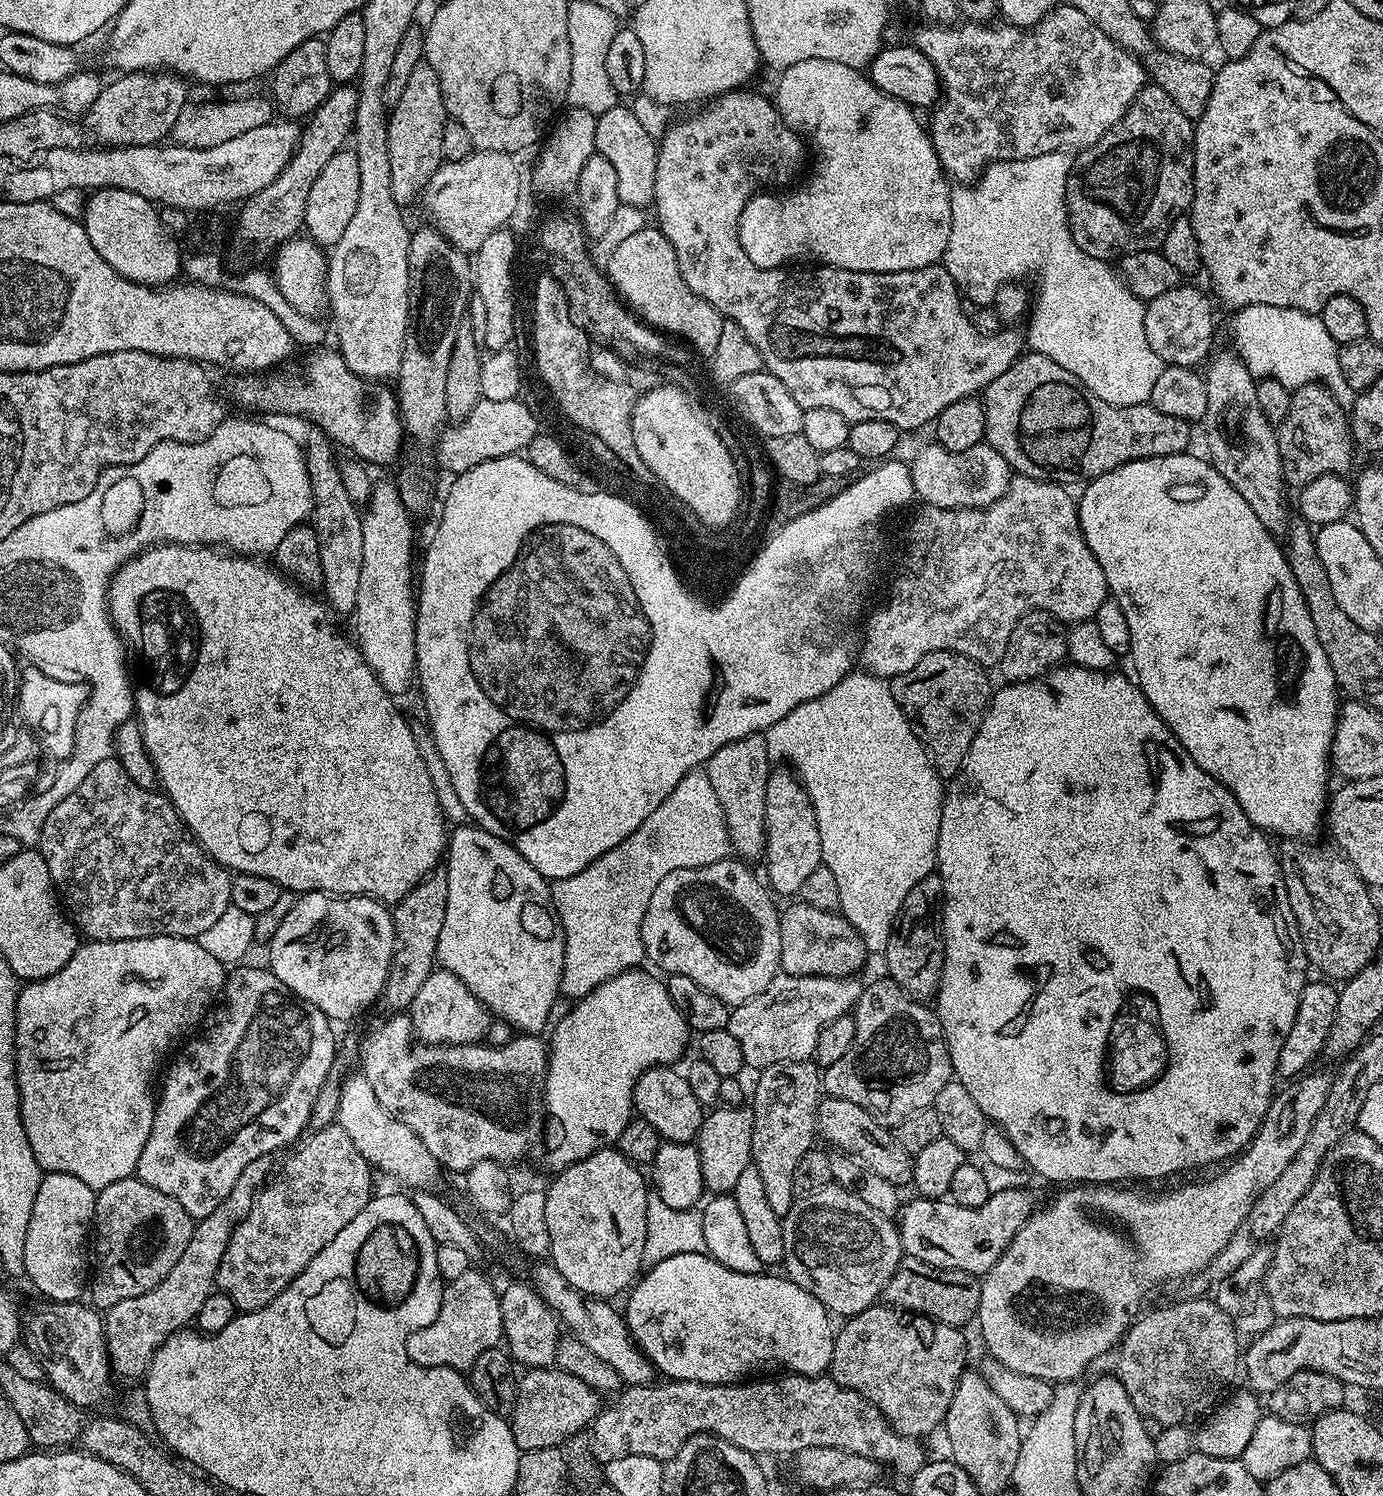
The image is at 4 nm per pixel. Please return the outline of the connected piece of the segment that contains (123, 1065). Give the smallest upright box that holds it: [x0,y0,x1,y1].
[16,936,212,1190]

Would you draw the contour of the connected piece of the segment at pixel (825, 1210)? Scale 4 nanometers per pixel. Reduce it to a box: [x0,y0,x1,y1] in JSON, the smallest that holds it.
[782,1186,905,1318]

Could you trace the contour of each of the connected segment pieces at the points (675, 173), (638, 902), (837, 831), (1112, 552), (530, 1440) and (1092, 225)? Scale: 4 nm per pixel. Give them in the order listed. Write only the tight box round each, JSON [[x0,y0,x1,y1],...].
[[652,91,1023,430],[551,771,729,1002],[766,670,946,953],[1078,454,1338,838],[510,1368,602,1452],[1066,86,1201,278]]

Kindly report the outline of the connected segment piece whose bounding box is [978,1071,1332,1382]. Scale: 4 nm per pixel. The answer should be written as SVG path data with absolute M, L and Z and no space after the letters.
M1315 1072L1285 1083L1288 1085L1273 1095L1255 1138L1224 1166L1229 1168L1221 1167L1213 1180L1184 1184L1161 1196L1143 1196L1131 1192L1128 1186L1081 1184L1057 1191L1060 1193L1045 1208L1037 1207L1002 1258L983 1277L978 1325L988 1347L987 1355L1018 1374L1030 1374L1049 1382L1079 1381L1087 1364L1119 1345L1155 1288L1171 1280L1184 1280L1211 1265L1232 1236L1244 1227L1248 1212L1259 1196L1278 1180L1294 1154L1306 1146L1310 1126L1314 1126L1314 1118L1326 1106L1332 1085L1329 1073Z

